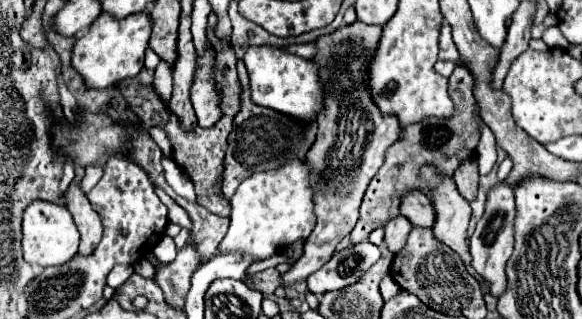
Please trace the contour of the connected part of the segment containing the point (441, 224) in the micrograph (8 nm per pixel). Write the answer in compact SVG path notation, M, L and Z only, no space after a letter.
M422 167L422 169L420 169L420 177L426 179L426 181L430 181L430 183L436 183L436 185L438 185L438 187L434 189L434 193L432 193L432 201L434 201L434 207L436 207L436 225L434 225L434 229L432 229L432 231L434 231L434 237L436 237L438 241L442 241L444 245L448 245L452 251L456 251L456 253L460 255L460 259L464 261L468 273L472 273L472 275L478 279L482 291L488 293L488 283L486 283L486 281L474 271L474 267L472 267L470 247L468 247L468 243L466 243L466 231L468 231L470 215L472 215L472 209L470 209L468 201L456 191L454 181L436 175L436 169L434 169L434 167Z

